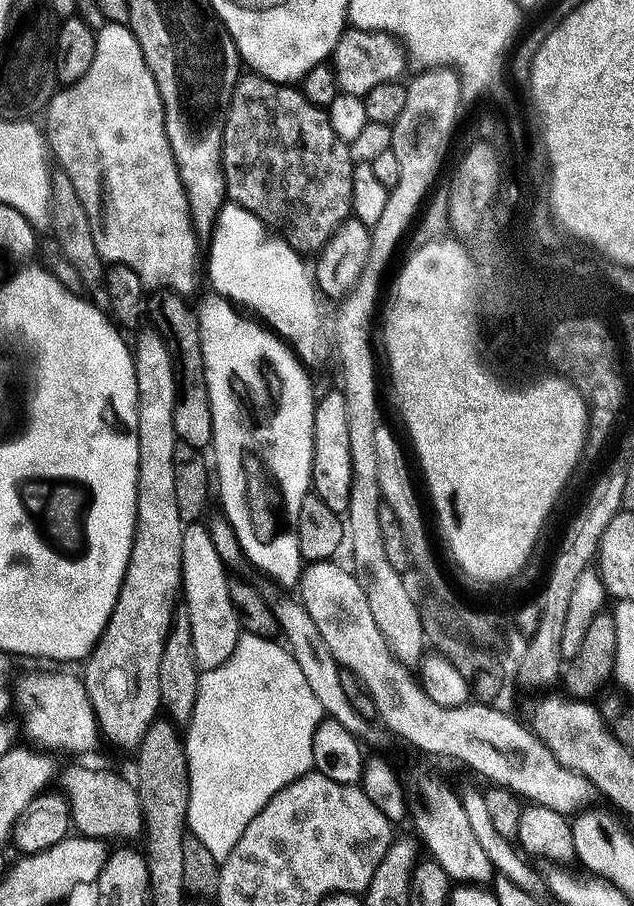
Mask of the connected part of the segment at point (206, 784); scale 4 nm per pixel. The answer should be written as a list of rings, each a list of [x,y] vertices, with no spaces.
[[[241,635],[230,659],[218,666],[218,670],[201,675],[198,706],[194,706],[194,718],[187,725],[184,741],[190,770],[188,826],[191,835],[202,842],[214,858],[227,862],[238,842],[242,842],[246,826],[250,826],[286,786],[315,769],[314,738],[325,719],[322,702],[314,698],[302,666],[298,666],[291,651],[276,640]]]

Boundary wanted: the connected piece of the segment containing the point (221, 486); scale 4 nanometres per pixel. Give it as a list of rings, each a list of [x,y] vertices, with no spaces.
[[[215,294],[209,297],[204,305],[199,305],[198,315],[206,382],[214,414],[214,476],[218,481],[218,500],[220,496],[224,507],[222,516],[234,530],[245,561],[274,583],[295,589],[306,564],[298,550],[298,518],[302,514],[302,502],[306,502],[313,491],[314,414],[318,391],[308,377],[311,376],[309,369],[275,332],[249,318],[232,301]]]

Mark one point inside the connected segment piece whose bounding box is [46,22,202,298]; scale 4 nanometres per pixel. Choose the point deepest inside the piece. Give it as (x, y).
(109, 131)

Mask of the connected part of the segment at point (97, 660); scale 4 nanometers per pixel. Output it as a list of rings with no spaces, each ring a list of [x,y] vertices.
[[[144,330],[139,333],[140,336],[134,340],[134,355],[136,357],[136,377],[138,378],[138,514],[136,515],[136,537],[134,546],[130,554],[130,566],[126,570],[126,578],[122,586],[122,594],[118,594],[118,606],[114,606],[114,614],[102,634],[102,638],[96,644],[95,650],[86,661],[88,669],[82,673],[84,686],[88,691],[90,702],[93,704],[94,714],[97,716],[99,724],[99,733],[105,741],[107,739],[116,748],[139,749],[140,743],[146,738],[150,726],[161,715],[162,705],[160,703],[160,687],[158,678],[161,677],[162,656],[166,654],[166,644],[170,638],[172,624],[176,621],[178,611],[177,602],[181,599],[182,589],[184,587],[184,575],[182,574],[182,542],[184,541],[184,530],[186,525],[182,522],[182,514],[178,514],[178,489],[174,483],[174,450],[177,446],[176,431],[174,430],[174,406],[176,405],[176,375],[174,374],[174,364],[170,358],[170,350],[166,342],[161,338],[159,331]]]

